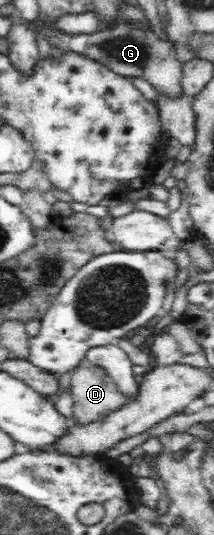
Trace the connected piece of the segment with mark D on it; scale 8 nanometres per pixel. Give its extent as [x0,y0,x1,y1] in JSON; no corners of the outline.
[69,364,129,425]

